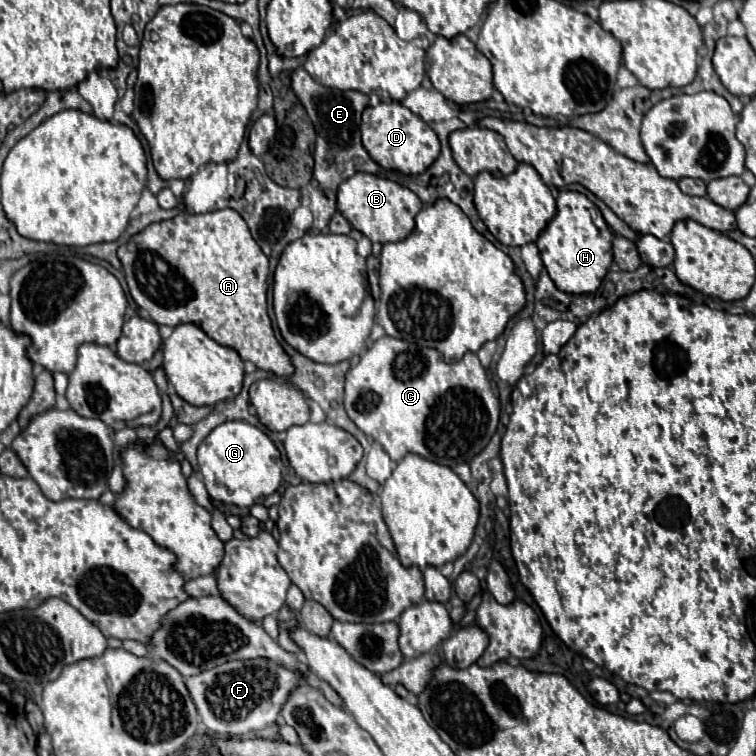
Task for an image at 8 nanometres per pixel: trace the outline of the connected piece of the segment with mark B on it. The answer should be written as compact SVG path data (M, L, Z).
M356 173L338 189L338 211L350 219L350 225L364 233L372 243L394 243L406 239L414 229L414 217L422 209L422 201L408 187L386 177Z

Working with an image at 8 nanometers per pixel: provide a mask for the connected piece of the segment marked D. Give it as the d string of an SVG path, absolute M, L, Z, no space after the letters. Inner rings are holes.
M398 101L380 103L378 107L366 107L362 113L362 145L370 153L370 157L384 169L400 171L404 175L418 175L424 173L430 163L436 161L440 143L436 133L424 123L418 115L406 109Z

